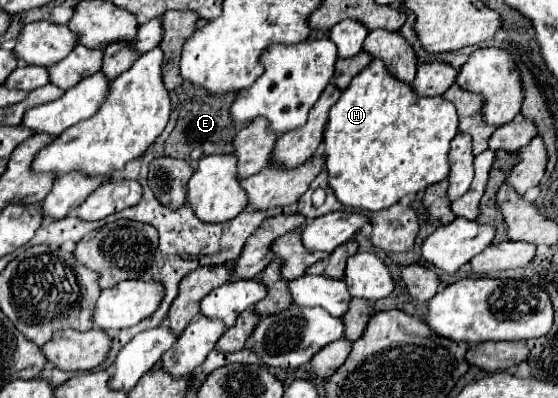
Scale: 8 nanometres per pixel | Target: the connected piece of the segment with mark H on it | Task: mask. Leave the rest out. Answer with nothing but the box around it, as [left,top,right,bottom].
[324,59,458,211]

